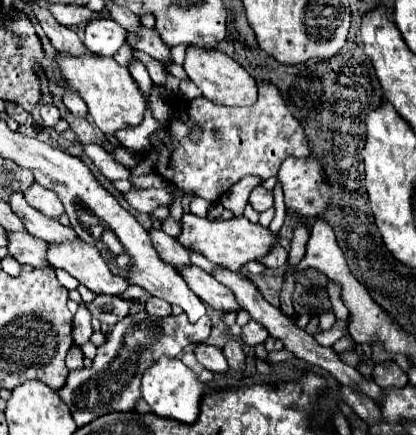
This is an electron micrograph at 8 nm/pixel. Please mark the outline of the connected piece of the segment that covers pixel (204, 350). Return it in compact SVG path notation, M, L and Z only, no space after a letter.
M201 343L201 345L195 347L195 357L199 359L199 363L203 367L207 367L213 373L227 373L227 369L229 369L229 365L227 365L227 361L223 357L223 351L217 349L217 347Z

